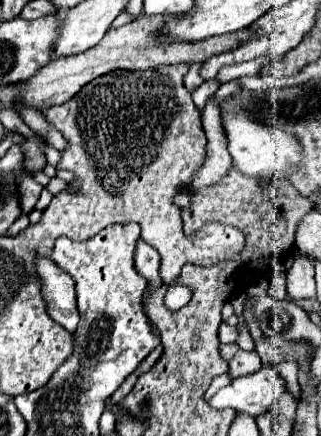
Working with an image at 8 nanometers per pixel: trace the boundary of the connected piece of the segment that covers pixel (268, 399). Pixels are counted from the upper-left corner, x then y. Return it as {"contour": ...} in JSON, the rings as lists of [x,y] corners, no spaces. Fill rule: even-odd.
{"contour":[[[262,367],[256,373],[234,379],[230,385],[222,387],[214,397],[208,399],[212,409],[236,409],[238,413],[260,415],[268,411],[276,399],[282,395],[286,383],[274,371],[274,367]]]}

